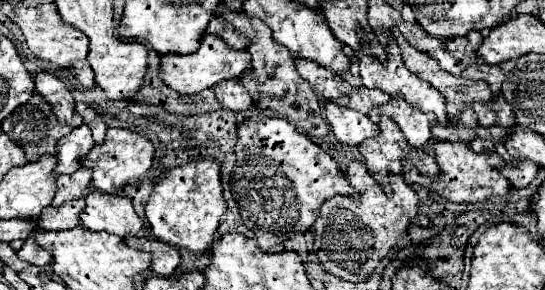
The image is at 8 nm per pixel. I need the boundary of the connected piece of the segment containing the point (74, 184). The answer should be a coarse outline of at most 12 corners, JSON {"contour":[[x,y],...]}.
{"contour":[[81,167],[75,175],[56,180],[52,205],[79,199],[91,183],[91,171]]}

